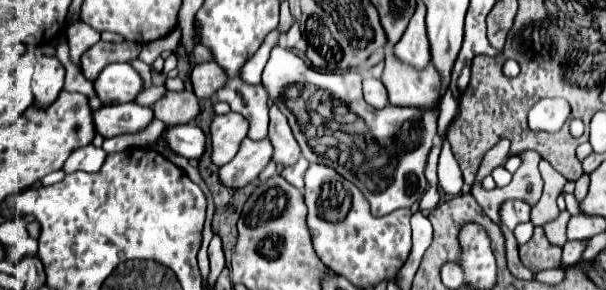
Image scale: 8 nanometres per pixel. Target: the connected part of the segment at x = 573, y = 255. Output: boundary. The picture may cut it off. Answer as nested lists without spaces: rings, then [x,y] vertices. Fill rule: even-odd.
[[[573,240],[573,242],[567,242],[563,246],[563,262],[565,264],[577,264],[587,248],[587,242],[589,240]]]

